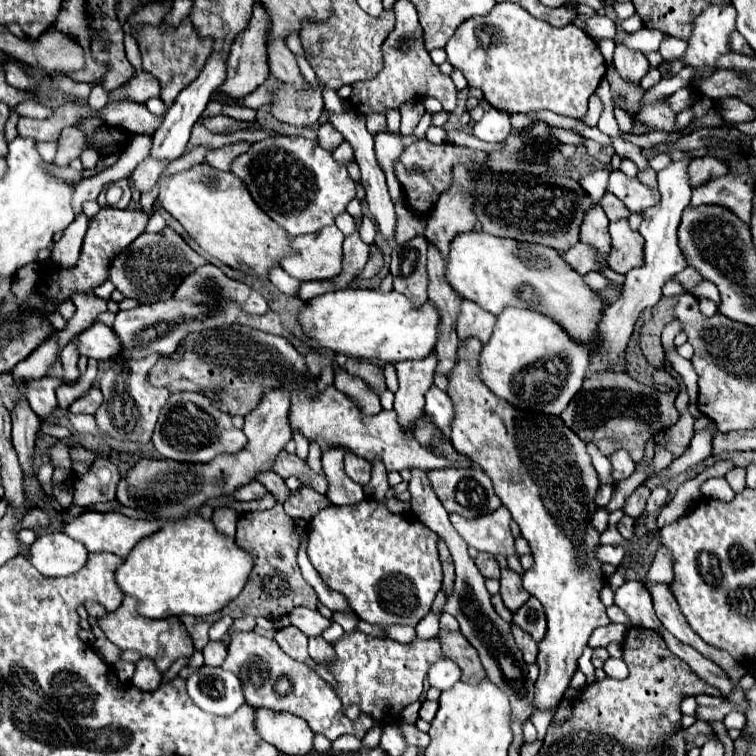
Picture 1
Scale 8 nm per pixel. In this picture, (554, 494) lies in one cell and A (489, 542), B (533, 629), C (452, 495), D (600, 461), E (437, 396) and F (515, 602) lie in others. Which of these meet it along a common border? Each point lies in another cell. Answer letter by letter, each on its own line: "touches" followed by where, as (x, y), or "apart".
A: touches (508, 510)
B: touches (545, 615)
C: touches (491, 481)
D: touches (591, 463)
E: touches (453, 412)
F: touches (524, 587)

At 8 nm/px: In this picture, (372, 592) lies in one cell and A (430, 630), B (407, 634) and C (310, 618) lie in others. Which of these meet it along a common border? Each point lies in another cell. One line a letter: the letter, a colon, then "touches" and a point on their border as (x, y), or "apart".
A: touches (422, 619)
B: touches (400, 624)
C: apart

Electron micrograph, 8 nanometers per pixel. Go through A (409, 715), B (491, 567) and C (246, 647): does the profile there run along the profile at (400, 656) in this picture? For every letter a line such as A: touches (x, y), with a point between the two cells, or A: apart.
A: touches (405, 707)
B: apart
C: touches (371, 716)

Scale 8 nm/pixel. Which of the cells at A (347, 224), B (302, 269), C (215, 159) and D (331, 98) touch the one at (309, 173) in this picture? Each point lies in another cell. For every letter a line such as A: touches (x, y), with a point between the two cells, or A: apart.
A: touches (337, 216)
B: touches (313, 232)
C: touches (239, 156)
D: apart

